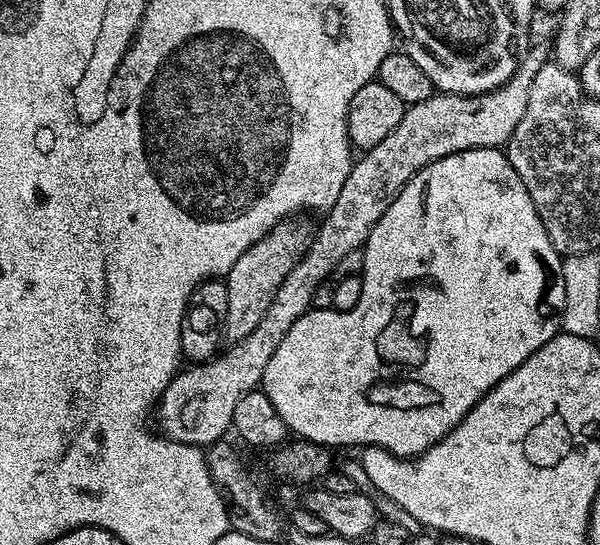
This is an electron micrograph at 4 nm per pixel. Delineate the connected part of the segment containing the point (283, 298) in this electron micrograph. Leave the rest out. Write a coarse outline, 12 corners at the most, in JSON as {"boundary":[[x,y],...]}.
{"boundary":[[546,61],[486,94],[433,92],[353,161],[261,323],[172,377],[159,433],[232,430],[290,324],[434,160],[507,147]]}

